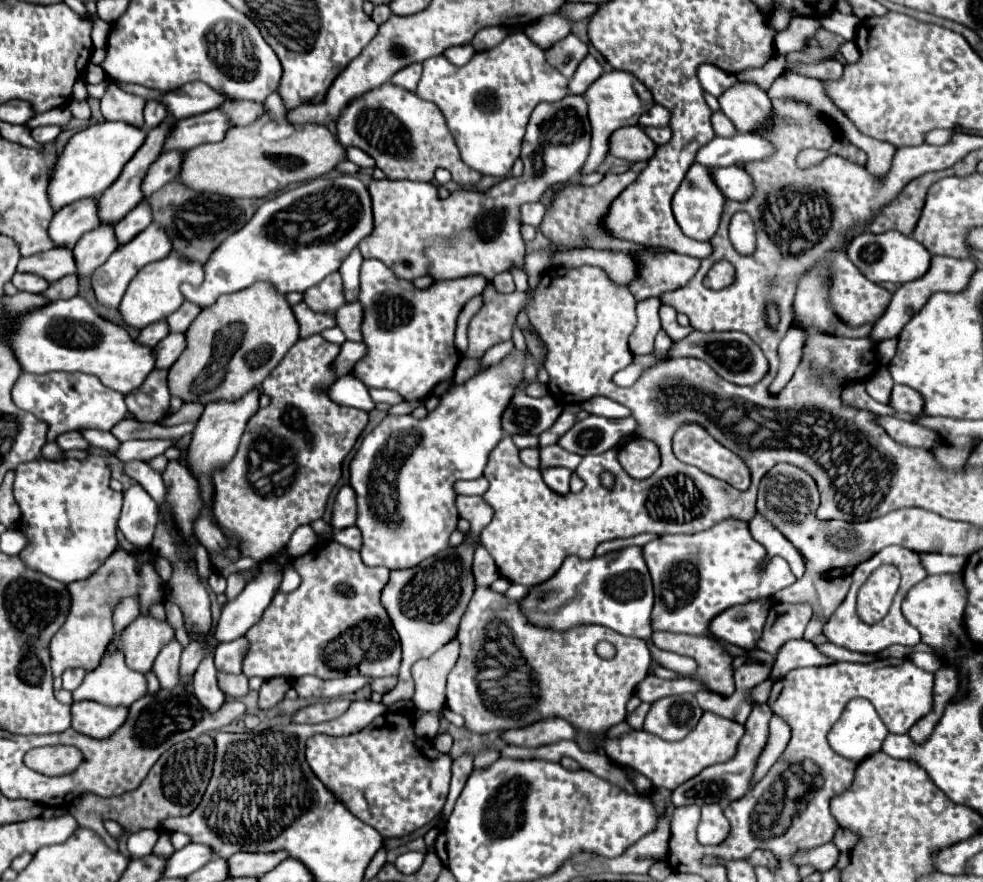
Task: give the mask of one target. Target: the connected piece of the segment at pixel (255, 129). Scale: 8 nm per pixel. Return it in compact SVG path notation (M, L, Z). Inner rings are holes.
M273 92L265 106L269 116L255 124L229 128L225 138L215 144L201 144L183 154L177 180L195 192L211 192L229 198L263 198L285 186L319 178L345 158L345 148L325 126L291 126L285 120L285 106L279 92Z

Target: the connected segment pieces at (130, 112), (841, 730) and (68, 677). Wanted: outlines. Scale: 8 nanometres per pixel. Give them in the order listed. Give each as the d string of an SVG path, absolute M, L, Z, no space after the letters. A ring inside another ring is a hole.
M111 84L105 96L101 98L101 114L105 116L105 120L121 120L137 128L145 126L143 108L145 108L143 98L123 92L121 88L117 88L117 84Z
M857 698L847 704L839 722L831 728L829 744L837 754L861 762L879 752L887 734L889 730L869 700Z
M83 668L65 670L65 672L63 672L63 688L65 688L65 690L75 690L75 688L83 682L85 674L87 674L87 670L83 670Z

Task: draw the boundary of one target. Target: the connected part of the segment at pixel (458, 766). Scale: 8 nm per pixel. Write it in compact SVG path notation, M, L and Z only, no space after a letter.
M463 754L461 758L457 758L457 760L453 762L451 792L449 792L449 798L447 798L447 804L445 804L443 812L441 812L441 816L445 816L445 814L449 816L449 814L451 814L453 804L455 804L455 800L459 798L459 794L461 794L461 790L463 790L463 786L465 786L465 782L467 782L467 778L469 778L471 772L473 772L473 756L471 756L471 754Z

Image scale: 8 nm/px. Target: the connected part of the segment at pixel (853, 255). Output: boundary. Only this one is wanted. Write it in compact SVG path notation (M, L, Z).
M889 230L885 234L873 234L873 232L863 232L859 234L847 248L849 260L857 266L857 270L871 282L893 282L893 284L905 284L911 282L929 270L929 260L931 254L927 252L921 242L917 242L911 236L905 236L897 230Z

